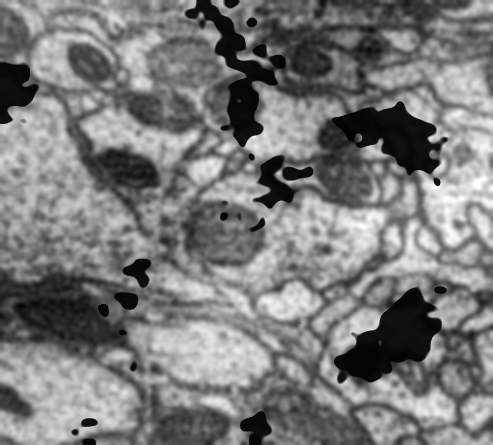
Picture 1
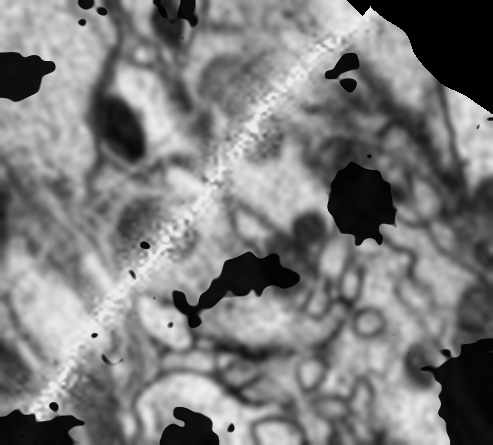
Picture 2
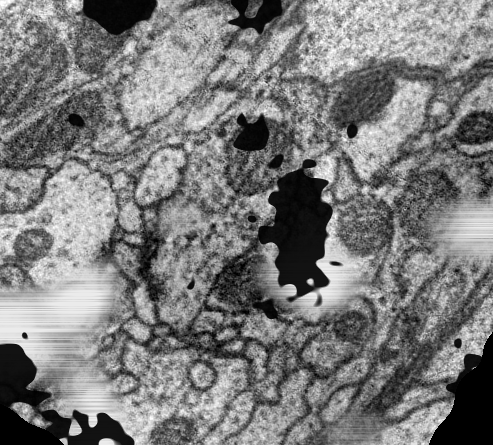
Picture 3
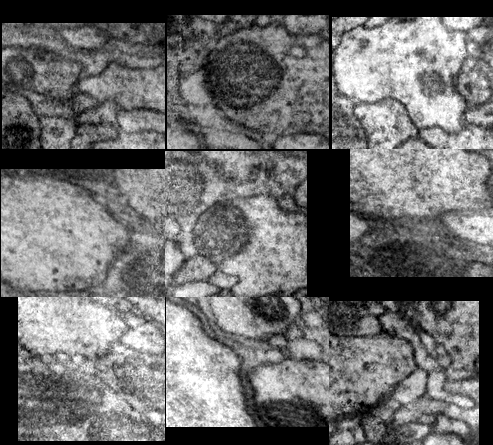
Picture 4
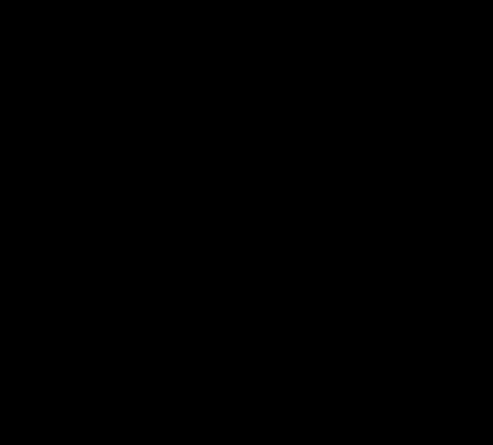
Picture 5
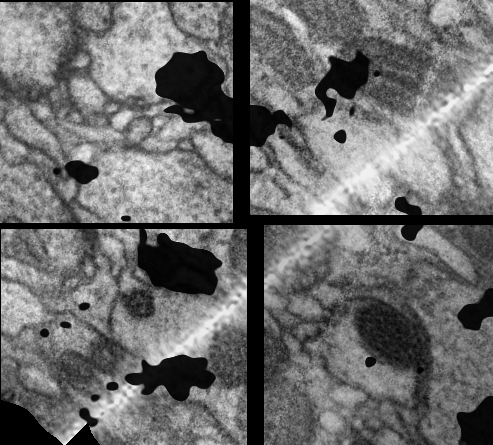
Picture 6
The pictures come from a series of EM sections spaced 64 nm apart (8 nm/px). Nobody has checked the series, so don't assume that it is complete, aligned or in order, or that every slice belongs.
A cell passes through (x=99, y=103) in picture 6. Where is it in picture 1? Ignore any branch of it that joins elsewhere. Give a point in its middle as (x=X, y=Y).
(x=448, y=313)

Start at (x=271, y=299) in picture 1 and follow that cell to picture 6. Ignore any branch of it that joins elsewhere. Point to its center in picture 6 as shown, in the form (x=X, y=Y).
(x=218, y=151)

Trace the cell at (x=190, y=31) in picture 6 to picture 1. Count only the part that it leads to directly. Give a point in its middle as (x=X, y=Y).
(x=386, y=428)

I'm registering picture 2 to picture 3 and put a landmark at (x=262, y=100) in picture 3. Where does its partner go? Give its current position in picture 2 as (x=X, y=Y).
(x=100, y=224)

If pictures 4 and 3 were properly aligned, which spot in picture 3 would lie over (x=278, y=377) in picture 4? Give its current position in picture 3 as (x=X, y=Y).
(x=417, y=102)

